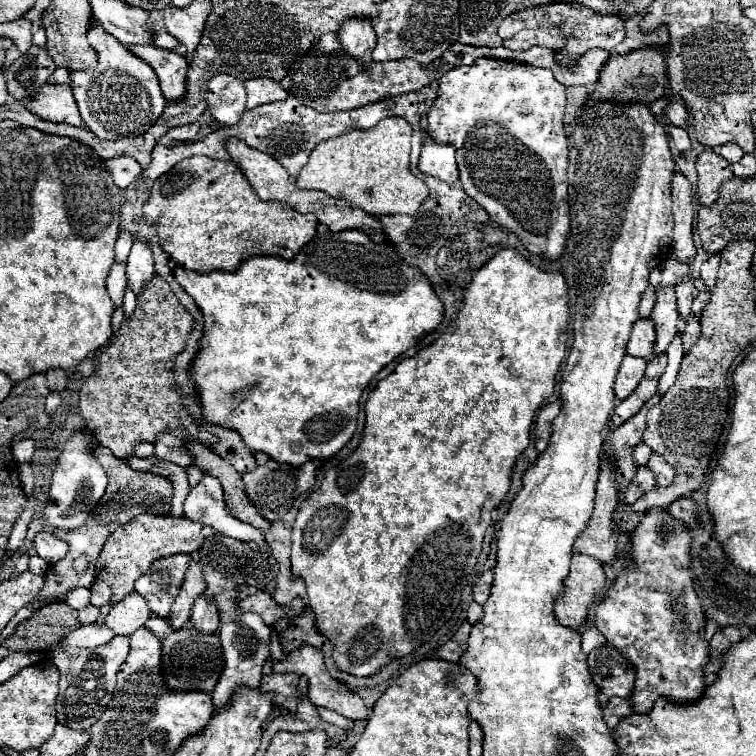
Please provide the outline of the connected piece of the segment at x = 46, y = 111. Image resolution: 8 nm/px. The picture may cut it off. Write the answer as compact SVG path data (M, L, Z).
M45 83L33 101L25 101L25 107L39 115L41 119L53 123L67 123L75 127L83 127L83 119L79 117L77 103L69 85L49 85Z

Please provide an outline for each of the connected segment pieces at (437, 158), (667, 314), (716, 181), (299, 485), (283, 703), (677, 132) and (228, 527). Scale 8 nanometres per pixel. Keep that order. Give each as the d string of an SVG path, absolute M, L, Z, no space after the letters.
M427 135L425 145L421 149L421 157L419 157L419 171L439 177L441 181L447 181L447 183L459 181L459 171L455 163L455 147L437 143L431 139L431 135Z
M673 287L657 289L657 301L655 301L651 319L653 319L655 331L657 331L657 343L655 343L653 355L661 355L661 353L665 353L665 349L669 347L669 343L673 341L673 337L677 333L679 313L677 313L677 301L675 301Z
M705 149L699 155L697 173L699 173L697 195L699 195L701 205L713 205L721 183L733 177L731 165L727 165L727 161L723 161L723 157L719 157L713 149Z
M271 459L267 465L257 467L251 473L245 473L243 481L247 487L247 497L261 511L261 515L267 521L279 521L289 511L291 503L315 485L315 465L313 465L313 461L307 461L301 467L293 467L293 465L281 465Z
M267 661L265 667L263 667L263 679L261 679L261 685L259 685L259 691L271 691L275 697L273 697L273 705L283 709L283 711L289 711L289 713L295 713L297 709L297 681L299 681L299 675L295 673L275 673L273 671L273 663Z
M669 125L667 127L667 133L671 135L671 139L673 139L673 143L675 143L675 147L679 151L689 151L691 149L691 139L689 139L689 135L687 135L685 129L675 127L675 125Z
M205 475L203 481L191 489L191 493L185 499L183 505L183 513L187 519L203 523L213 527L217 533L223 533L227 537L235 537L241 541L255 541L261 549L267 549L261 531L235 519L227 507L225 507L225 499L223 499L223 489L219 479Z

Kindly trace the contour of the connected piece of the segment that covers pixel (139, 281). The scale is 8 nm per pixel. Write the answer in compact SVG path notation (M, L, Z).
M135 239L127 259L127 281L135 295L139 295L147 287L153 273L153 253L149 249L147 239Z

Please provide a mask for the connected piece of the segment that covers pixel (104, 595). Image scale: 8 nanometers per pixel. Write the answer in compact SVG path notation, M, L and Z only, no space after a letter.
M95 581L91 585L91 603L101 607L103 603L107 603L111 599L111 589L109 585L103 585L103 581Z

